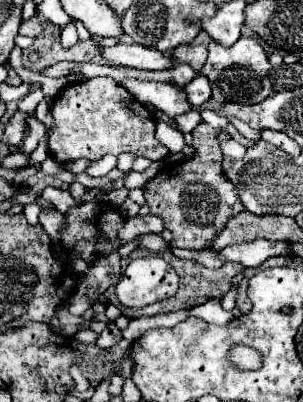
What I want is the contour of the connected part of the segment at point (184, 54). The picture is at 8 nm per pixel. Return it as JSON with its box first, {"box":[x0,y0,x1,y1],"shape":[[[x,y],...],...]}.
{"box":[172,31,210,69],"shape":[[[200,31],[198,37],[188,43],[188,45],[178,45],[174,51],[172,51],[172,57],[178,61],[178,63],[188,63],[192,65],[194,69],[200,69],[206,61],[206,55],[208,55],[208,45],[210,45],[210,35]]]}

